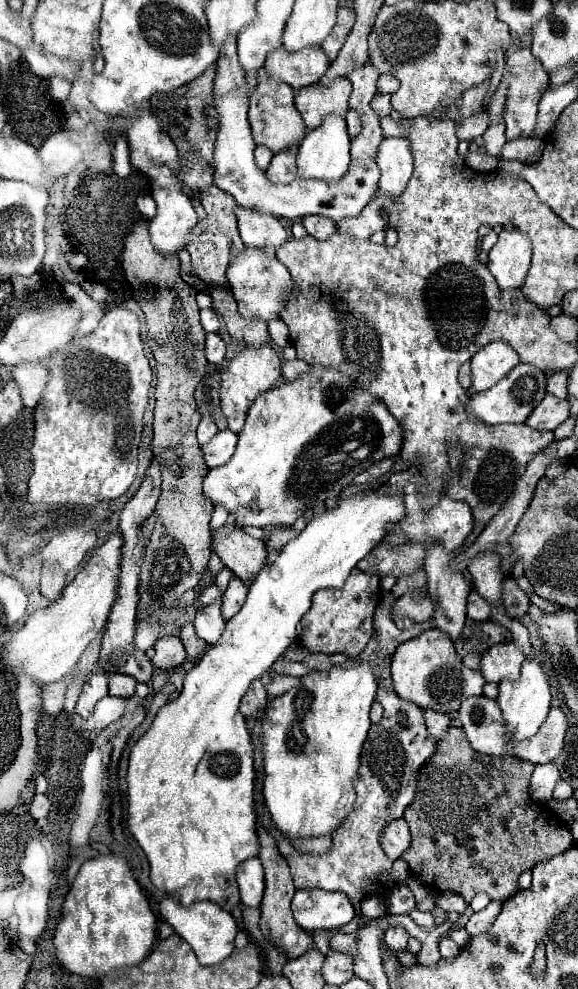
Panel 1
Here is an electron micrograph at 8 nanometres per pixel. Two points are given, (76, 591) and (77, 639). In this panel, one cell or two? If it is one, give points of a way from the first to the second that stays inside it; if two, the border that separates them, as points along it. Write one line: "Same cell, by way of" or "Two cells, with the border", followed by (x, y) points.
Same cell, by way of (76, 615)

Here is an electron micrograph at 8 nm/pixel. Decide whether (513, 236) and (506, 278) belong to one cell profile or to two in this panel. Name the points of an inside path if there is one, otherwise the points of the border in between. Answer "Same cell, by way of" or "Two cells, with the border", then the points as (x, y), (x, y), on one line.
Same cell, by way of (509, 257)

